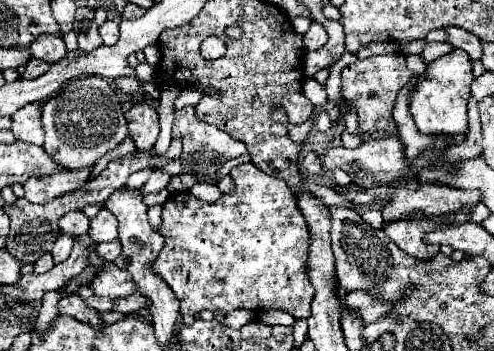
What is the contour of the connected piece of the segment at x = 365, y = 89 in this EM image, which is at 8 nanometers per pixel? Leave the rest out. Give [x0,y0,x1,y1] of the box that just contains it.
[341,54,411,134]

